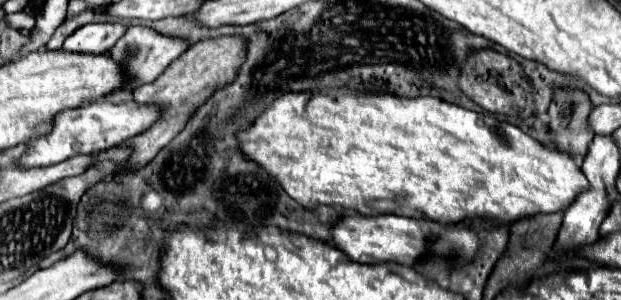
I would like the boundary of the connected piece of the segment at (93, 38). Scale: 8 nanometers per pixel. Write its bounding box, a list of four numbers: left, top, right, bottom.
[63,24,125,54]

